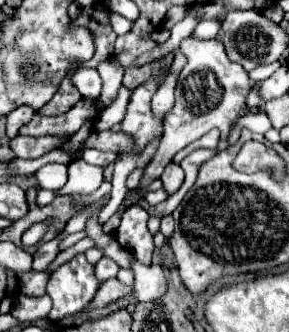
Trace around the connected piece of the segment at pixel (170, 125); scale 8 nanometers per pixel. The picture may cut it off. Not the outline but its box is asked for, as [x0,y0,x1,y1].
[128,38,252,196]

